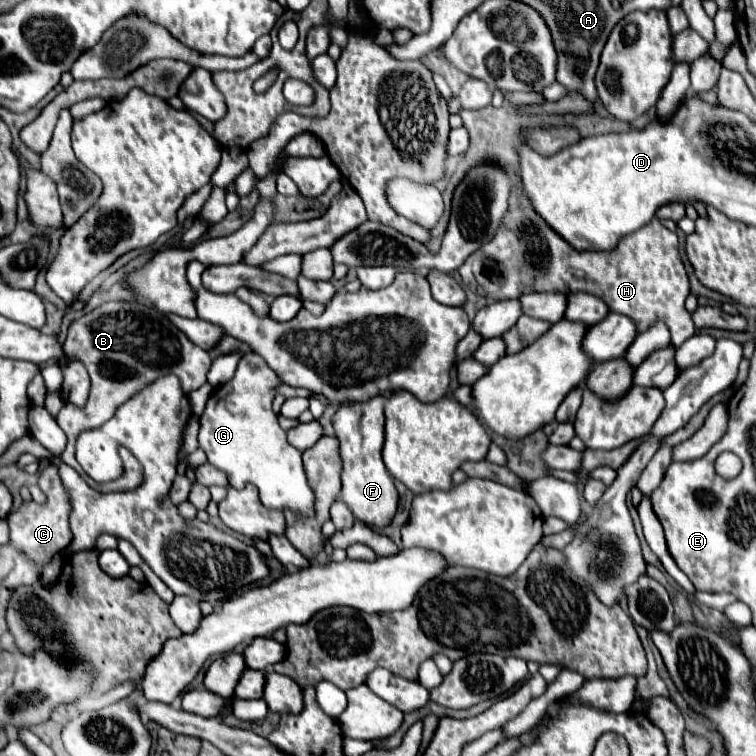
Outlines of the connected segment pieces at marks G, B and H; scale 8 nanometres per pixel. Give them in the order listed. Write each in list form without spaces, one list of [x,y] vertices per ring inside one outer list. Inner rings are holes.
[[[247,352],[235,376],[215,388],[207,400],[207,408],[199,418],[199,446],[205,450],[209,464],[227,474],[229,486],[245,488],[253,484],[267,508],[283,510],[287,506],[299,516],[313,516],[313,490],[307,484],[301,452],[287,442],[285,430],[271,408],[277,386],[279,378],[265,360],[255,352]]]
[[[141,300],[105,302],[91,314],[85,314],[83,318],[75,320],[69,328],[63,350],[69,358],[85,364],[91,378],[91,390],[83,408],[65,404],[57,414],[57,424],[67,434],[67,446],[61,452],[61,460],[73,466],[91,488],[101,493],[137,488],[141,484],[141,468],[137,466],[137,460],[133,458],[133,454],[125,450],[123,446],[119,448],[119,452],[121,452],[121,460],[125,462],[125,474],[119,480],[98,483],[85,475],[79,462],[75,462],[77,434],[81,434],[83,430],[103,426],[109,418],[113,418],[117,406],[127,402],[127,398],[139,392],[141,386],[151,384],[159,376],[165,376],[165,374],[179,376],[185,394],[197,390],[199,386],[207,382],[207,372],[211,366],[209,354],[205,354],[205,350],[195,346],[165,314],[161,314],[153,306],[147,306]]]
[[[513,188],[509,198],[509,214],[503,218],[495,238],[489,244],[481,246],[481,250],[473,252],[459,268],[459,274],[465,286],[469,286],[473,292],[481,296],[491,296],[493,300],[519,298],[533,290],[535,292],[559,290],[565,294],[571,292],[595,294],[609,304],[611,312],[619,312],[633,318],[639,332],[645,332],[653,322],[663,320],[671,330],[673,346],[681,346],[681,342],[685,342],[695,334],[695,324],[691,320],[691,314],[685,310],[685,298],[689,296],[689,280],[679,256],[677,234],[667,230],[657,218],[653,218],[637,232],[625,236],[613,252],[577,252],[553,230],[549,230],[549,226],[545,226],[545,222],[541,222],[541,218],[529,208],[529,202],[521,196],[521,190]]]

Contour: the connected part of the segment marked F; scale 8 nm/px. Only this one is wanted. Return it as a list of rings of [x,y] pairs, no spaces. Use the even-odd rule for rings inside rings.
[[[371,398],[367,402],[357,402],[351,406],[341,406],[333,416],[333,428],[337,432],[341,444],[341,458],[343,458],[343,490],[341,498],[353,516],[369,528],[381,530],[391,524],[399,494],[391,474],[387,472],[381,450],[383,450],[383,398]]]

